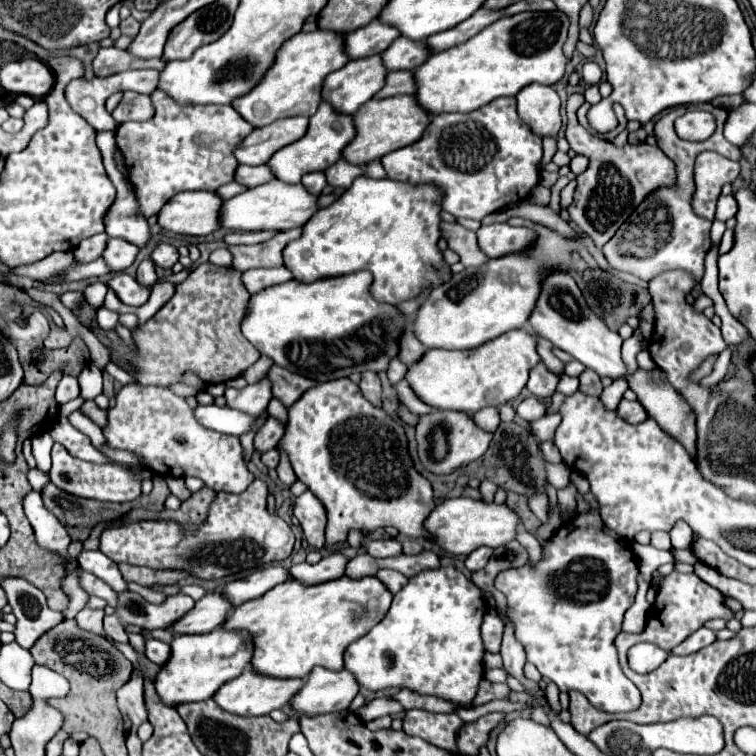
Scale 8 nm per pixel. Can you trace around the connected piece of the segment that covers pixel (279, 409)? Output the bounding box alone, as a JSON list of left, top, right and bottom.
[267,398,287,422]

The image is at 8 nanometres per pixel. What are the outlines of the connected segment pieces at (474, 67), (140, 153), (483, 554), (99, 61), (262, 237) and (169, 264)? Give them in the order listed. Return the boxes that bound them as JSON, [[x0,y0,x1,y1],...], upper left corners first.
[[413,12,569,116],[116,90,253,218],[465,548,493,572],[93,48,165,78],[225,230,277,244],[151,244,179,268]]

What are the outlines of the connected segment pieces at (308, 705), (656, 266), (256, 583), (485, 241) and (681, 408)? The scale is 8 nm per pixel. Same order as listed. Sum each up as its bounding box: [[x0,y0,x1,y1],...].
[[289,668,359,716],[601,104,741,282],[221,566,289,606],[477,224,537,258],[629,370,697,456]]

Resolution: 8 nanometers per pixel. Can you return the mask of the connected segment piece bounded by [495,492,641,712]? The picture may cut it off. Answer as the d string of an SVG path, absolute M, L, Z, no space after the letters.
M591 492L581 494L589 504L589 512L573 516L573 522L565 522L555 536L543 542L541 560L531 566L511 568L497 574L495 588L507 596L509 618L515 628L515 638L523 644L527 662L535 664L537 670L553 680L559 690L579 690L585 698L603 712L631 712L641 706L641 694L637 686L623 674L617 662L615 636L621 630L623 614L633 604L637 594L639 566L627 540L609 530L599 514L599 504Z

